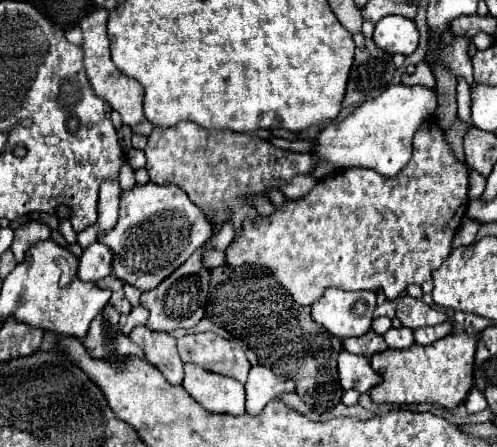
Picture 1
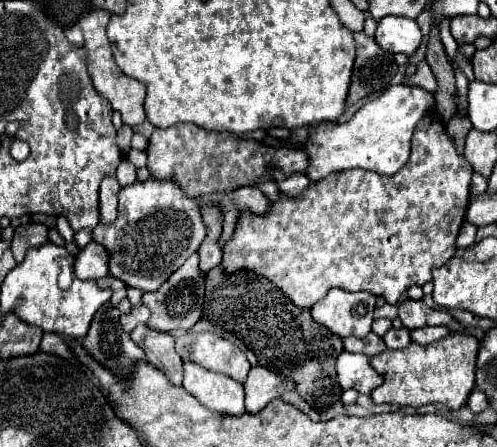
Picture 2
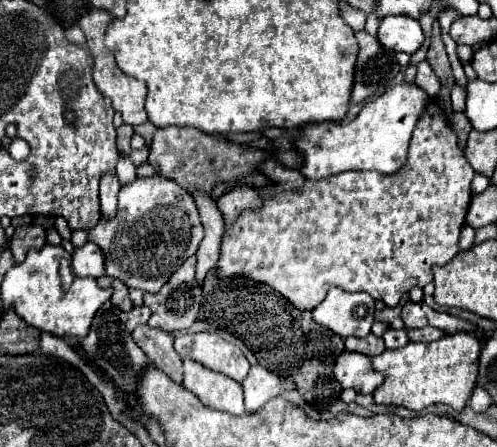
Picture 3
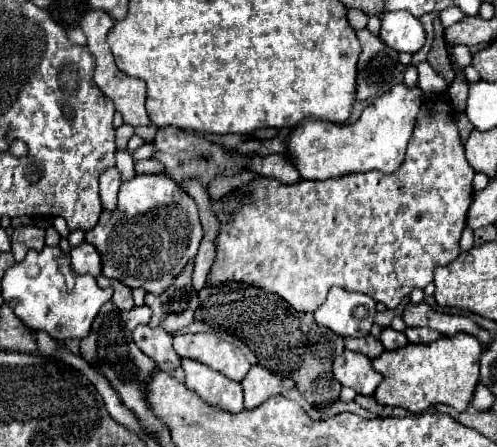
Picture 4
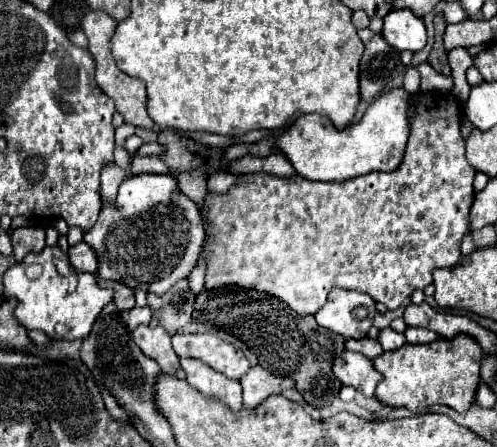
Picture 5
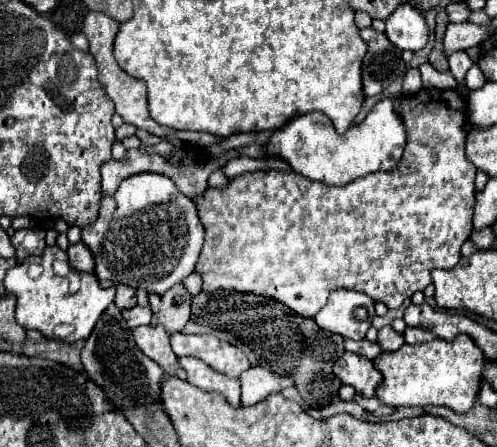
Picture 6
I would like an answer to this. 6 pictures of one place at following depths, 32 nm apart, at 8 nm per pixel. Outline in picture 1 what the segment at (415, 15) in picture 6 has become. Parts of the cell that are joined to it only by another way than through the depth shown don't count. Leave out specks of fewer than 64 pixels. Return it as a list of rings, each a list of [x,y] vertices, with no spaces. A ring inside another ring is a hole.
[[[384,16],[376,28],[372,40],[378,48],[392,54],[412,54],[418,46],[418,30],[406,16]]]

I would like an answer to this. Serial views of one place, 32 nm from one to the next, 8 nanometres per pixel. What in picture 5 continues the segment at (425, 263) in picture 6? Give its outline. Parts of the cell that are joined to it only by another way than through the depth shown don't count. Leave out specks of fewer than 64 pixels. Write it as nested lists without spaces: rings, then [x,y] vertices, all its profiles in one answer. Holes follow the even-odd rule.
[[[428,92],[428,96],[418,96],[418,100],[416,100],[418,110],[416,110],[416,116],[412,118],[412,132],[410,132],[404,160],[402,160],[400,168],[396,168],[390,174],[388,172],[370,172],[364,176],[348,178],[344,182],[312,182],[302,176],[284,180],[284,178],[268,176],[268,174],[248,174],[246,180],[240,180],[226,194],[222,194],[222,196],[208,194],[204,214],[210,220],[212,230],[210,230],[210,240],[208,240],[208,270],[206,270],[204,288],[214,290],[220,286],[230,286],[230,284],[236,284],[240,288],[254,288],[254,290],[262,290],[266,294],[278,296],[282,302],[286,302],[298,314],[316,314],[324,306],[328,292],[332,288],[340,286],[344,290],[364,292],[364,294],[372,296],[376,302],[382,302],[388,310],[396,310],[402,304],[402,300],[408,298],[414,290],[424,290],[428,284],[432,284],[434,268],[448,268],[448,266],[456,264],[456,260],[460,258],[460,240],[470,230],[468,212],[470,212],[470,206],[474,200],[472,180],[474,180],[476,170],[468,164],[468,160],[464,156],[464,140],[460,136],[460,108],[458,108],[454,96],[450,92],[432,92],[432,94],[434,96],[430,96],[430,92]]]

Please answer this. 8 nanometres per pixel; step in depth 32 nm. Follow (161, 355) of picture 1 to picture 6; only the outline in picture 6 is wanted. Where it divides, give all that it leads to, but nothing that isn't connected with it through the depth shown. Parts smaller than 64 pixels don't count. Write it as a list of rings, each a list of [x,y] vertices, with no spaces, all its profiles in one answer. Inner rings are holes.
[[[138,326],[134,330],[136,346],[154,362],[160,364],[166,376],[180,376],[180,364],[170,348],[170,334],[160,326]]]

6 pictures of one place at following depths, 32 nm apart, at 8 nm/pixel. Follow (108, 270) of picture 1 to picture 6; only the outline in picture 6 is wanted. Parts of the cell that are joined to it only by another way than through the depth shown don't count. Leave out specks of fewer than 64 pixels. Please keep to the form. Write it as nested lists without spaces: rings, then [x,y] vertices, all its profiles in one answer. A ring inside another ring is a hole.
[[[78,242],[78,244],[72,244],[68,248],[68,258],[70,258],[70,266],[76,270],[76,272],[94,272],[96,270],[96,264],[94,264],[94,256],[92,252],[86,248],[84,242]]]

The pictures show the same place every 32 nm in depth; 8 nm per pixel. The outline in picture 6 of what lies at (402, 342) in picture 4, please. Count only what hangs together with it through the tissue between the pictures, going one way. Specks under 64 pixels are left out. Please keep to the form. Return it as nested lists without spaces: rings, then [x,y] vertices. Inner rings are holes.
[[[384,326],[380,332],[378,332],[378,342],[382,346],[384,352],[394,352],[398,350],[402,344],[404,344],[404,336],[394,332],[390,326]]]

